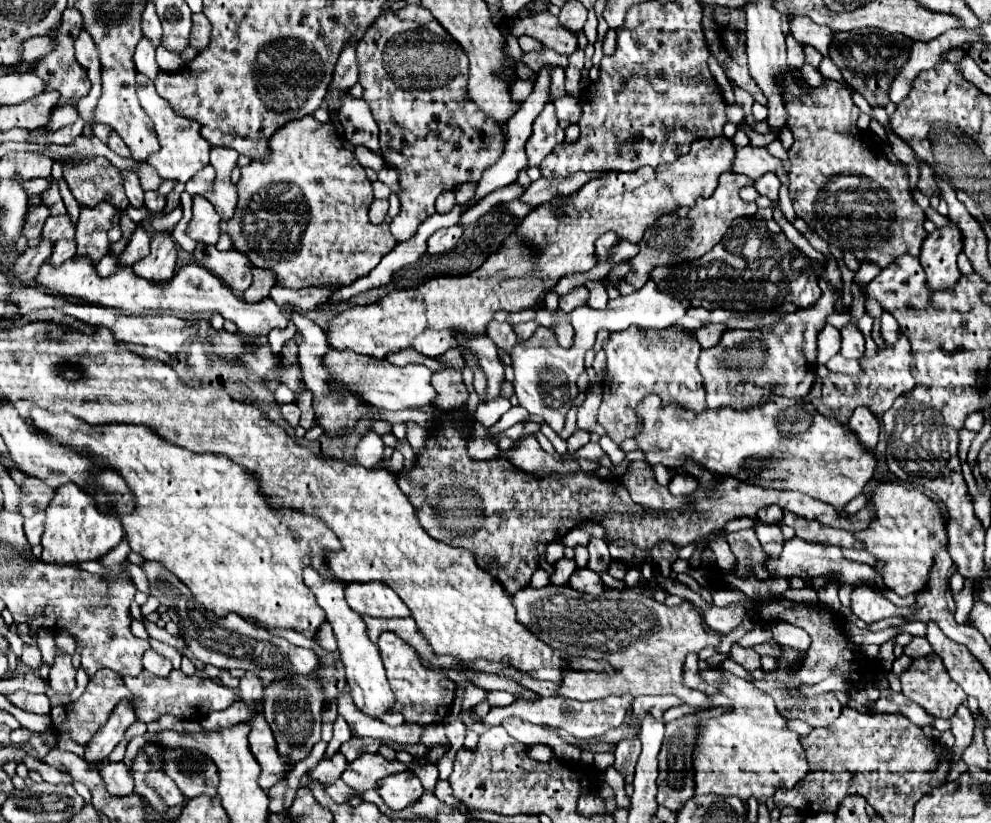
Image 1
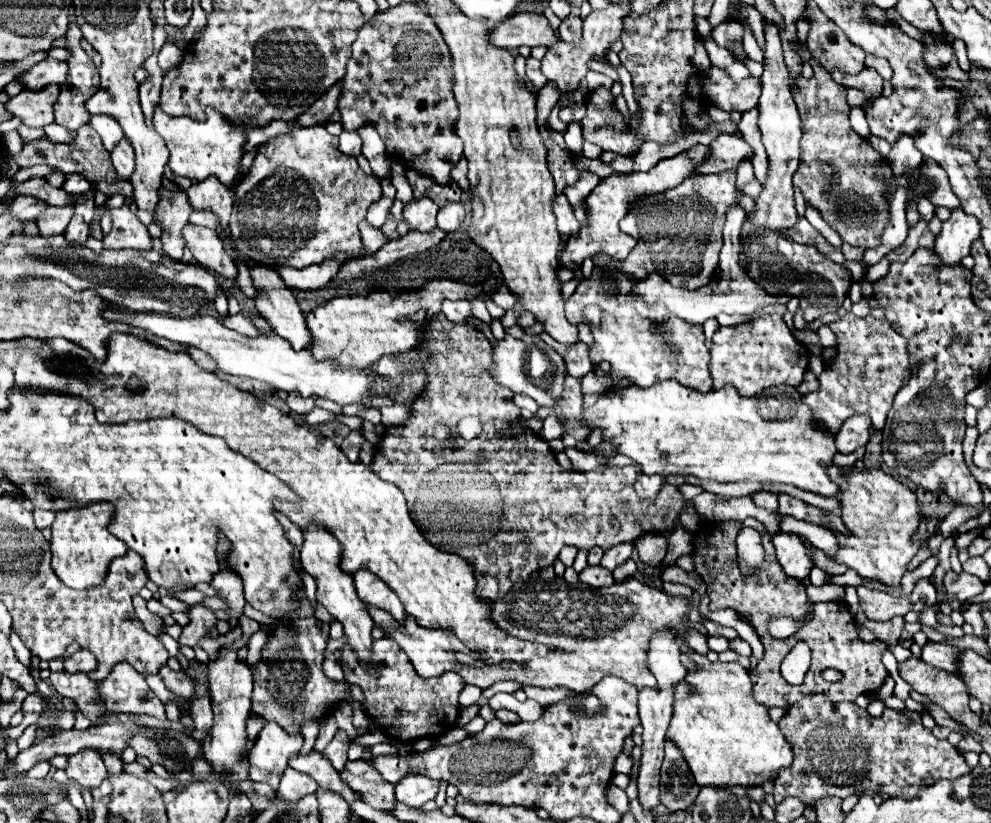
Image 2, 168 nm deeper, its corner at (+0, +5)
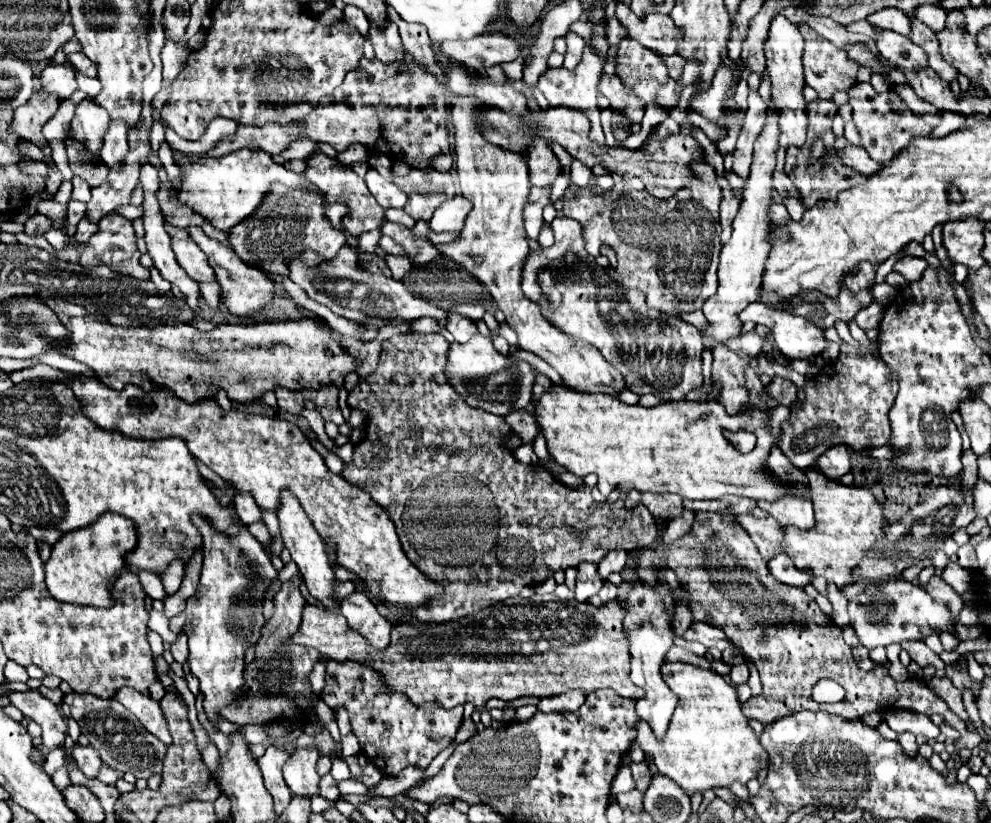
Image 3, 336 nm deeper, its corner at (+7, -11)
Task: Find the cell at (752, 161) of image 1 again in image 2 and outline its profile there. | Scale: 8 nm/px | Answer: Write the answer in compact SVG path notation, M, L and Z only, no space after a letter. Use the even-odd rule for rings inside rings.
M727 134L713 140L709 144L709 148L711 148L711 156L709 156L707 174L725 172L725 170L735 170L737 172L741 162L751 158L751 154L753 154L751 146L743 138L727 136Z

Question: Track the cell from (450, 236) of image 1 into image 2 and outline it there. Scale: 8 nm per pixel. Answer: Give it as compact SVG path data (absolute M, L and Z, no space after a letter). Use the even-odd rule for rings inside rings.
M451 202L447 206L443 206L439 210L439 216L437 216L437 228L443 230L445 234L453 234L461 228L463 224L463 218L465 218L465 208L461 202Z

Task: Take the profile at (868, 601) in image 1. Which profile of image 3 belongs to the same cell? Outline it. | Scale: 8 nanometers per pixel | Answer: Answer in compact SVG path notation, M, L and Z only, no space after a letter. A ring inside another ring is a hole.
M906 582L906 596L896 598L894 606L886 606L886 610L876 608L872 604L848 604L850 614L850 626L856 630L858 640L868 650L876 646L888 646L892 642L904 642L904 640L924 640L930 634L942 634L950 632L956 634L956 618L950 614L950 608L942 600L934 600L926 590L922 590L918 584Z

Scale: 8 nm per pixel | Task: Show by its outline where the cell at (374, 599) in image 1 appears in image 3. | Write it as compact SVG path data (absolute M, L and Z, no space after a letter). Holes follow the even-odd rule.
M364 592L346 596L340 604L340 612L348 620L348 626L364 636L374 648L382 650L384 646L388 646L392 624L378 614L376 606Z

